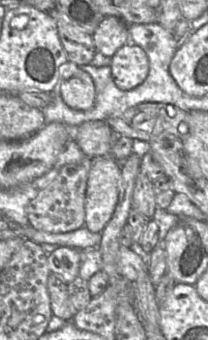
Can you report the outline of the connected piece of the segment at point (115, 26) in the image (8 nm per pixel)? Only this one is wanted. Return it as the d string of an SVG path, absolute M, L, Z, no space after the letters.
M107 16L92 35L97 51L112 57L122 46L131 43L127 24L120 18Z

